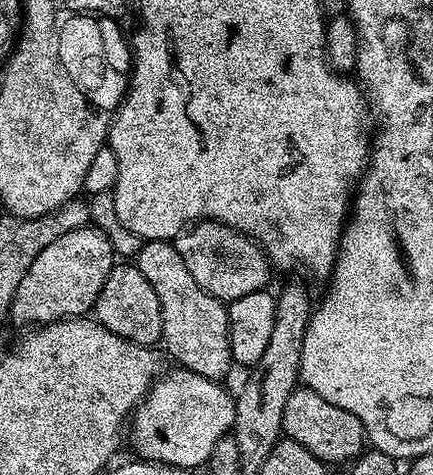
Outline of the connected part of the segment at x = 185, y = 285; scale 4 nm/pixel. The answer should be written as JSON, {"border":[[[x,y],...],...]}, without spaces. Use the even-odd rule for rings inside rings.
{"border":[[[148,239],[141,246],[136,265],[140,273],[148,277],[148,285],[152,285],[160,303],[161,346],[166,346],[167,353],[178,362],[175,364],[179,368],[205,379],[225,380],[226,370],[232,367],[227,304],[209,295],[200,285],[196,285],[196,277],[188,273],[188,265],[184,265],[184,257],[180,257],[173,242]]]}

